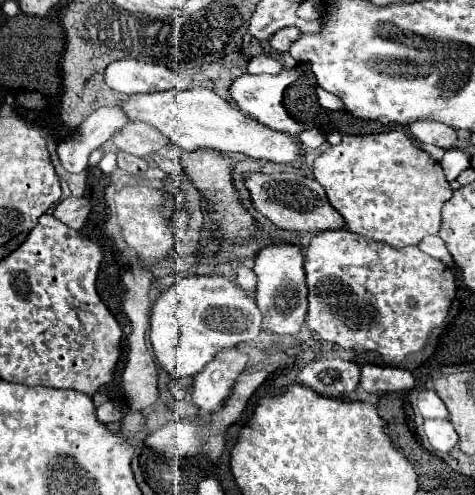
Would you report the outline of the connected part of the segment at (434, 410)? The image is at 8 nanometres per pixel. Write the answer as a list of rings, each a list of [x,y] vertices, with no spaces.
[[[422,390],[418,394],[418,410],[424,418],[448,418],[448,410],[434,390]]]

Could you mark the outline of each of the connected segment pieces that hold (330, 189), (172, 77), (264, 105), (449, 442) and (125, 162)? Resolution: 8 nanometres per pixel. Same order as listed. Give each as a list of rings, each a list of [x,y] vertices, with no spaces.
[[[402,130],[370,136],[344,136],[338,146],[330,146],[316,158],[312,172],[314,178],[324,186],[330,204],[346,220],[346,230],[364,238],[386,242],[392,248],[416,246],[424,236],[438,234],[440,210],[444,202],[452,198],[452,188],[444,178],[440,162],[430,158],[424,150],[416,148]]]
[[[134,58],[108,64],[108,68],[104,70],[104,80],[114,92],[122,96],[172,90],[172,88],[182,86],[178,74],[172,72],[170,68],[160,66],[160,64],[140,62]]]
[[[284,68],[282,74],[276,74],[276,76],[270,76],[270,74],[258,74],[258,76],[254,76],[254,74],[248,74],[248,72],[246,72],[246,74],[238,76],[238,78],[232,82],[230,94],[232,94],[234,104],[236,104],[236,108],[238,108],[240,112],[252,116],[252,118],[258,120],[260,124],[264,124],[264,126],[268,126],[268,128],[272,128],[272,130],[276,130],[276,132],[288,132],[290,136],[298,136],[298,134],[304,130],[304,124],[300,124],[300,122],[296,122],[294,118],[288,116],[288,112],[286,112],[286,108],[284,108],[284,104],[282,104],[282,96],[280,96],[280,94],[284,94],[284,90],[286,90],[296,78],[300,78],[300,76],[302,76],[302,74],[300,74],[296,68]]]
[[[424,420],[424,432],[436,452],[450,452],[458,446],[458,436],[450,420]]]
[[[118,152],[118,166],[122,170],[126,170],[128,174],[140,174],[148,168],[144,158],[136,158],[136,156],[130,156],[130,154],[124,154],[124,152]]]

